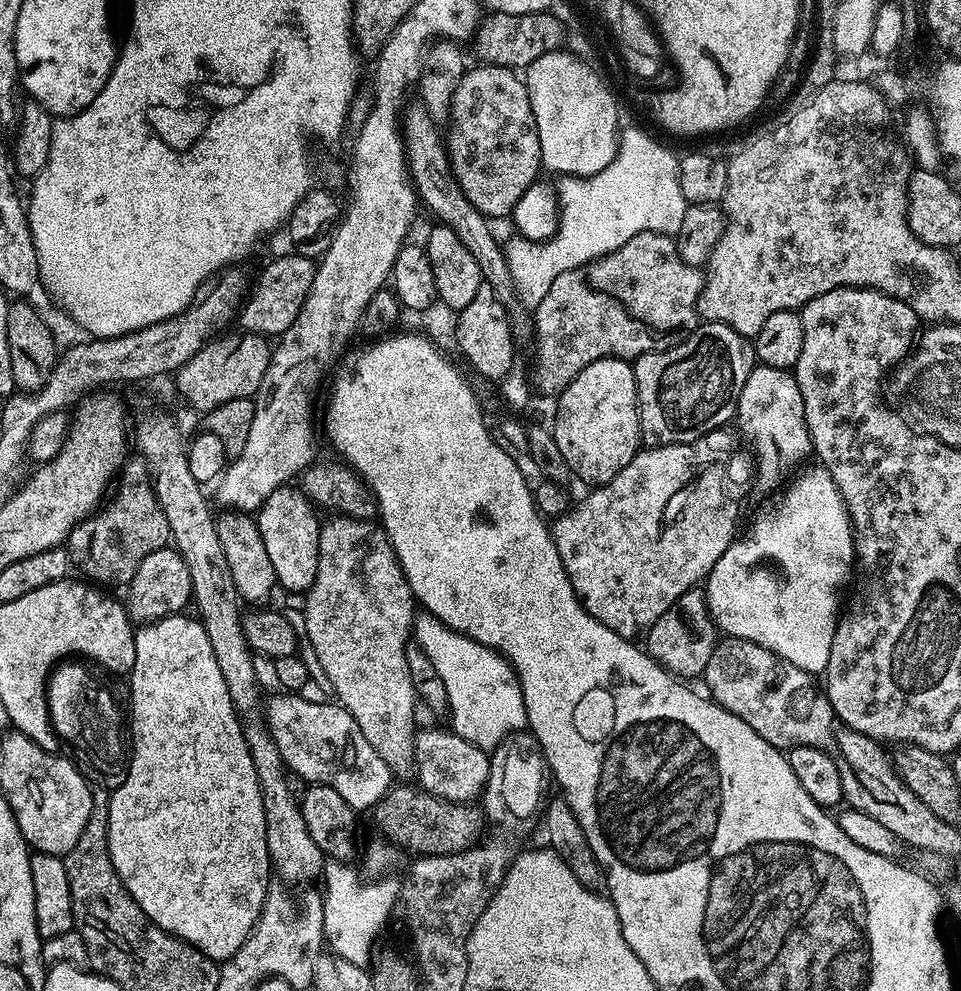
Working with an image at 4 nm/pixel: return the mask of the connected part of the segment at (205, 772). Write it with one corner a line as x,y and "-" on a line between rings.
188,614
163,616
153,624
135,629
130,695
136,720
136,745
134,745
136,764
132,764
132,776
124,776
128,784
124,784
124,788
111,789
108,798
108,853
114,862
114,870
118,870
118,878
122,878
134,902
142,906
145,914
159,928
166,930
171,936
177,936
180,940
193,944
210,959
223,962
230,959
247,942
252,927
258,922
260,912
264,909
264,899
268,896
270,861
266,846
266,810
262,810
262,790
258,782
258,774
254,770
254,762
250,758
250,750
246,746
242,721
232,704
230,690
226,690
226,678
222,678
218,658
214,658
214,646
210,646
210,638
199,619
189,616

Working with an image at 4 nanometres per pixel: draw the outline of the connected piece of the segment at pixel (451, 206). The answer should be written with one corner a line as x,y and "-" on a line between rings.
415,102
403,109
401,118
401,139
404,142
405,160
408,162
410,179
415,187
416,194
421,205
424,204
437,216
439,223
446,228
452,228
458,238
462,238
462,246
474,254
474,258
480,267
480,275
483,283
495,289
497,296
507,302
509,317
512,321
512,335
517,341
531,341
534,336
534,320
521,306
519,300
513,298
516,295
516,287
510,278
510,266
502,244
496,241
492,233
489,217
483,216
472,205
470,198
462,194
458,182
452,173
452,166
448,162
447,147
444,145
441,133
438,134
437,123
433,120
425,105

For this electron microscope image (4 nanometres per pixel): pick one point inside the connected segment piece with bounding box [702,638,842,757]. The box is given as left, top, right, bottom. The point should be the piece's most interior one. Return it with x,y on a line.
780,701

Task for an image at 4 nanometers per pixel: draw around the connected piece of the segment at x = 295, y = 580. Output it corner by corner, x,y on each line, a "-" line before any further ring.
296,486
278,488
266,498
255,517
262,542
266,542
266,555
274,566
276,583
281,589
289,588
292,592
307,593
318,574
320,557
321,517
316,517
317,509
303,491

